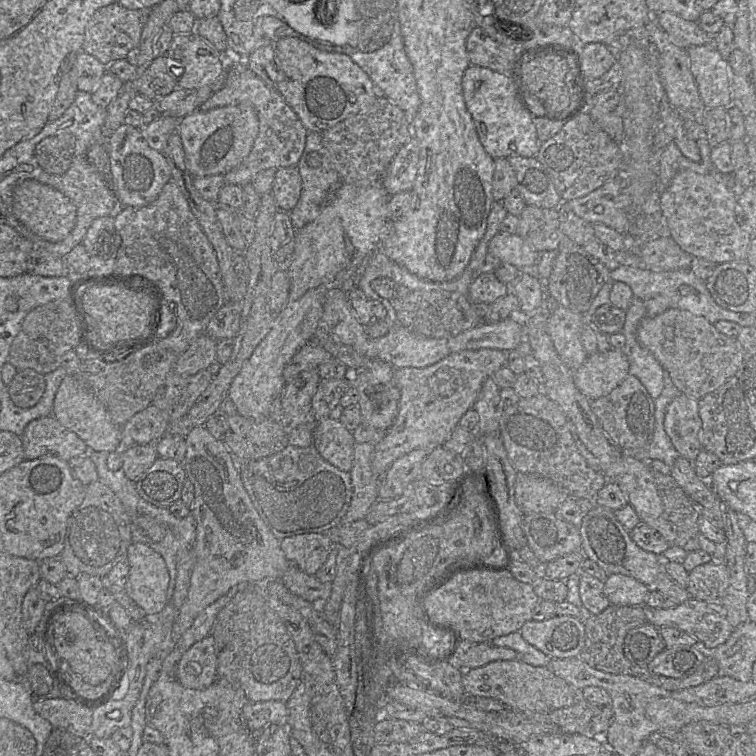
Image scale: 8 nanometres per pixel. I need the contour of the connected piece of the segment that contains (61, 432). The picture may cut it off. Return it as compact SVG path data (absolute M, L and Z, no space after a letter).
M53 415L31 421L21 437L25 460L55 456L69 461L89 455L89 447Z

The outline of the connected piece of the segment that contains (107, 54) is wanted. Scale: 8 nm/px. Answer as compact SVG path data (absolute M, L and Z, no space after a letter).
M117 2L98 9L85 27L82 51L96 57L105 66L126 58L131 49L138 47L147 18L145 12L129 10Z

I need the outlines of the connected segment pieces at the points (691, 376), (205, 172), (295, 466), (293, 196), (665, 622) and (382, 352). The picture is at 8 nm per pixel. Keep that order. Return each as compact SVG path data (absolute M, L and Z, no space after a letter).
M668 309L639 323L637 338L658 360L682 394L699 400L722 386L738 370L744 350L734 337L726 336L704 317L689 311Z
M248 102L208 111L197 109L180 119L177 129L183 145L185 164L193 178L225 175L236 168L250 153L258 132L258 115Z
M313 444L303 448L288 445L281 452L268 457L239 461L239 471L254 508L268 529L279 540L306 533L327 533L342 521L351 503L350 472L341 471L326 461Z
M297 166L276 170L271 193L279 210L290 212L297 204L302 189L302 180Z
M689 598L670 609L644 605L644 611L647 623L658 628L673 627L684 631L701 643L705 652L712 652L725 643L733 630L720 602Z
M392 324L388 333L379 338L368 338L367 355L379 358L394 369L404 367L424 368L435 364L450 354L448 338L429 338L415 334L399 324Z

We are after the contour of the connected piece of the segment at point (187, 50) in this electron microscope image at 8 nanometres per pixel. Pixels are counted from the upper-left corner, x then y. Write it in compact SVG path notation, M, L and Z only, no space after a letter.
M198 33L174 34L166 56L183 64L177 88L194 89L212 85L224 72L228 57Z

